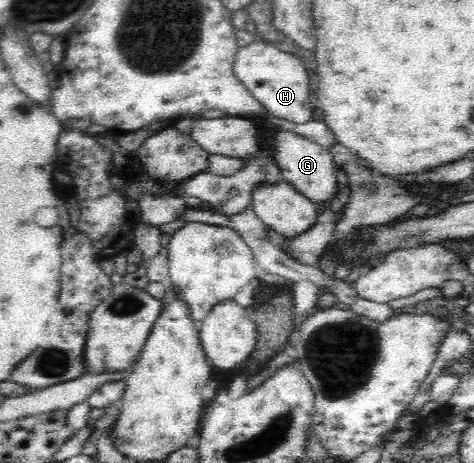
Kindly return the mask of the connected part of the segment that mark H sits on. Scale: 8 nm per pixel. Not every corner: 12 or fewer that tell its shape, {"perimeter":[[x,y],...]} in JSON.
{"perimeter":[[266,41],[240,47],[233,73],[270,116],[312,120],[310,78]]}

